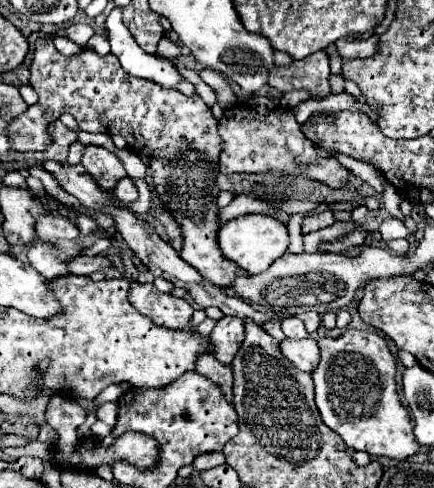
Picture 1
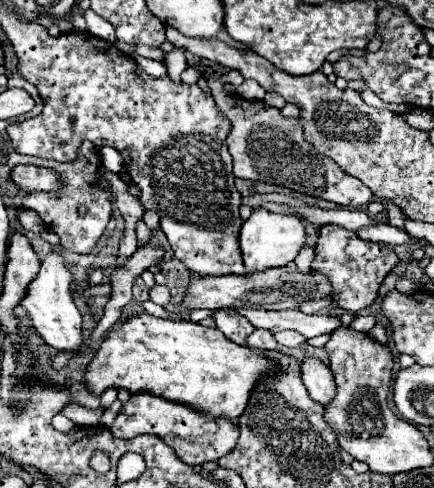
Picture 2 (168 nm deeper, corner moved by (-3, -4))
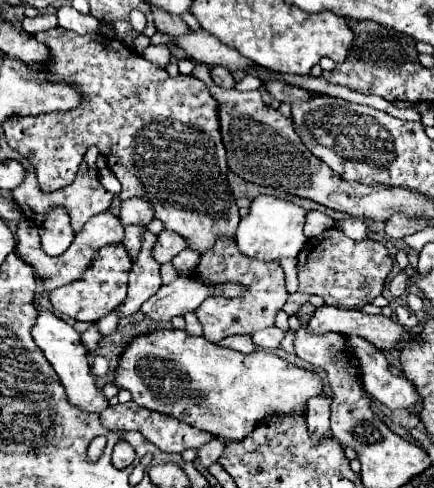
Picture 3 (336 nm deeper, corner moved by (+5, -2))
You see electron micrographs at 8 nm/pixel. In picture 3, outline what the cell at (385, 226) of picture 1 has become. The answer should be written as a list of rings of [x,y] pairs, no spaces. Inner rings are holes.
[[[346,218],[346,220],[338,220],[336,228],[340,228],[348,238],[352,238],[354,242],[366,240],[368,238],[368,224],[360,218]]]

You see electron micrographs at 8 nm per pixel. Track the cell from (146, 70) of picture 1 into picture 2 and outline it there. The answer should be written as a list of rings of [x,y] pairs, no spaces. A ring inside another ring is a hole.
[[[86,10],[84,12],[84,20],[86,20],[86,28],[92,36],[98,36],[102,40],[108,40],[108,42],[114,42],[116,34],[114,34],[114,28],[108,20],[104,20],[102,16],[98,16],[96,12],[92,10]]]

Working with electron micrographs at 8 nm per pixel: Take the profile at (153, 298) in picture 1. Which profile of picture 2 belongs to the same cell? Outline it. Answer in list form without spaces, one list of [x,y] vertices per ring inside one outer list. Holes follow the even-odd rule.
[[[154,284],[154,286],[150,288],[150,300],[156,302],[158,306],[168,304],[168,300],[170,300],[170,292],[168,292],[168,288],[166,288],[164,284]]]

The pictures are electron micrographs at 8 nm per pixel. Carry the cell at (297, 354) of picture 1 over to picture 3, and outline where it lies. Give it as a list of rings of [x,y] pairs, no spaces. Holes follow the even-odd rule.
[[[320,394],[320,396],[308,400],[306,418],[308,418],[308,430],[312,432],[314,442],[330,436],[330,432],[328,432],[330,430],[330,424],[328,424],[330,404],[332,404],[332,398],[326,396],[326,394]]]

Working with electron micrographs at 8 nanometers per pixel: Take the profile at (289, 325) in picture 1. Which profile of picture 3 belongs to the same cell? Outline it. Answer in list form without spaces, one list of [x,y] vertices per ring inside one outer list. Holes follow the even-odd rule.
[[[272,326],[272,328],[264,328],[264,330],[260,330],[260,332],[254,332],[254,334],[252,334],[252,340],[254,340],[254,344],[256,344],[258,348],[262,348],[262,350],[278,350],[280,342],[284,340],[284,336],[286,336],[284,330]]]

